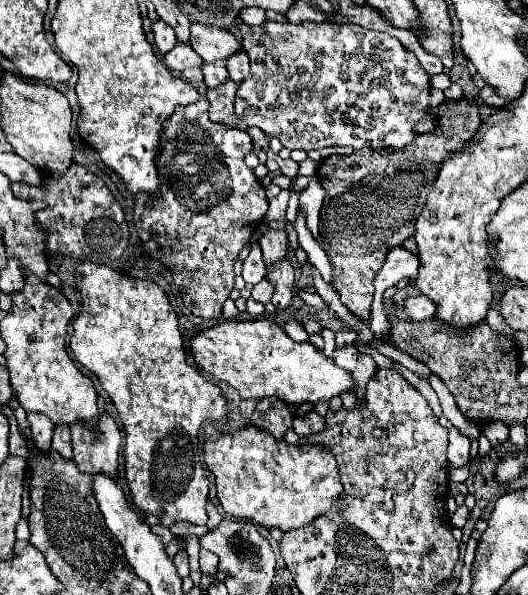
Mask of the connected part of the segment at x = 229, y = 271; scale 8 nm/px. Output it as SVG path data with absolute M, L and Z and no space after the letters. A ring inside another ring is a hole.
M201 97L201 101L187 107L177 105L175 113L167 117L167 125L163 125L163 149L159 161L155 163L159 167L159 195L137 193L133 215L147 253L173 271L173 279L185 307L197 317L217 319L233 289L233 263L265 217L269 203L265 199L263 185L243 163L243 157L253 149L251 137L241 129L211 123L207 117L207 107L209 101Z

